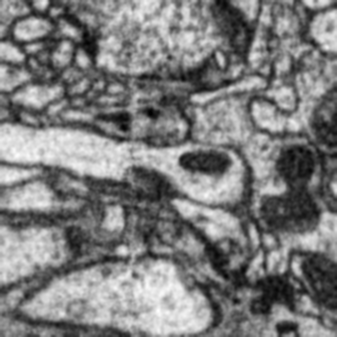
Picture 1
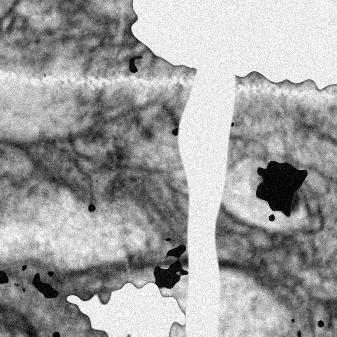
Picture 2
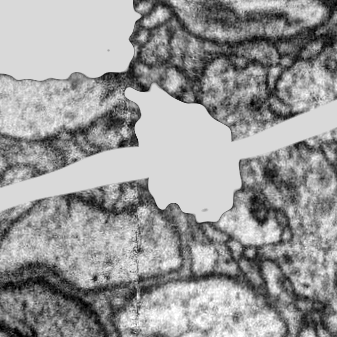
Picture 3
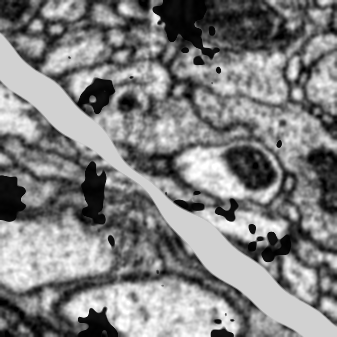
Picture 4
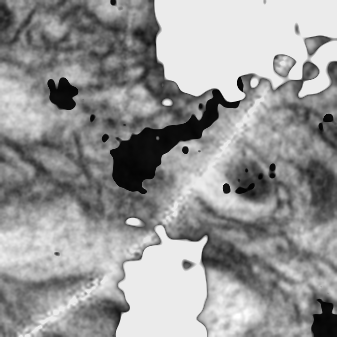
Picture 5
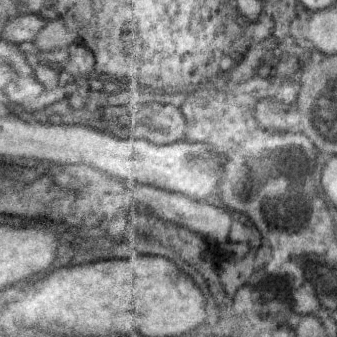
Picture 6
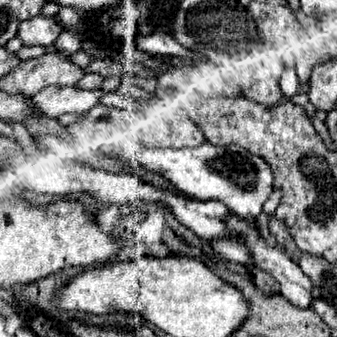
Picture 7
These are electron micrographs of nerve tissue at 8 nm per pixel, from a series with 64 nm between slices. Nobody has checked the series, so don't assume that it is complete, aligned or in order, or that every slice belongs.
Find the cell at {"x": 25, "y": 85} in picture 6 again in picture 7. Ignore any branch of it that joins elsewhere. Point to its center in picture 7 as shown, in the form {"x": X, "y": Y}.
{"x": 54, "y": 102}

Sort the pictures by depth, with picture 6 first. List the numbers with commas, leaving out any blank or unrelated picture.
6, 1, 7, 4, 5, 2, 3

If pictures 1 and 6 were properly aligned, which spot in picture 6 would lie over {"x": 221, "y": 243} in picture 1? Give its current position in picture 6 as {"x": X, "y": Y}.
{"x": 221, "y": 243}

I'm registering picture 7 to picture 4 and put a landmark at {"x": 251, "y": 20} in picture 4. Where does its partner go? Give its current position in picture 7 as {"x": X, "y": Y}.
{"x": 240, "y": 30}

